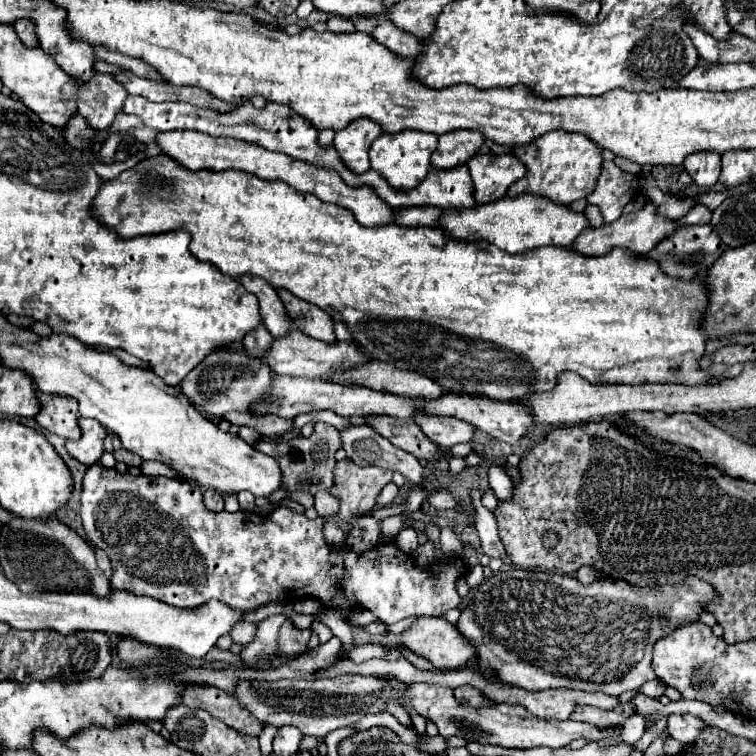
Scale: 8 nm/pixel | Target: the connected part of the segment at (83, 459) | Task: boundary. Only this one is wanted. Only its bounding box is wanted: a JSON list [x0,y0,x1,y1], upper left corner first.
[67,417,107,465]

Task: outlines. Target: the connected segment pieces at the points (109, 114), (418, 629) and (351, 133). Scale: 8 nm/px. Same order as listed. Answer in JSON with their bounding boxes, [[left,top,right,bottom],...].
[[77,73,127,129],[403,617,499,683],[335,119,381,175]]

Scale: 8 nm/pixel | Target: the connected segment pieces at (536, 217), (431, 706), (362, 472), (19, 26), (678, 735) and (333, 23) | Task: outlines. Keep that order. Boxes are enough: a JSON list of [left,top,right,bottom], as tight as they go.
[[445,197,591,253],[403,683,623,747],[329,459,393,523],[13,19,39,47],[667,715,707,745],[327,17,355,33]]

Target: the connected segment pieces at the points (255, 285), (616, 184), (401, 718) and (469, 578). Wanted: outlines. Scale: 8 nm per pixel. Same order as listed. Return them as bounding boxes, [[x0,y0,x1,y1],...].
[[237,273,291,337],[587,161,639,223],[387,700,412,727],[465,565,483,589]]

